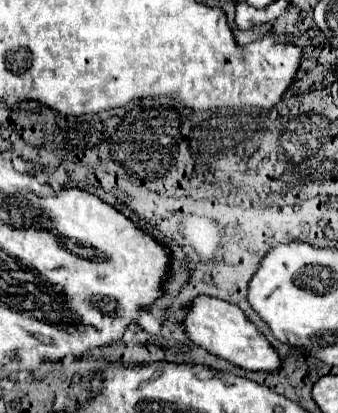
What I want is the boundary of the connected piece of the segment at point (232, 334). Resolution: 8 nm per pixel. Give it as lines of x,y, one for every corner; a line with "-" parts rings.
198,296
188,310
188,318
184,322
188,338
202,346
204,350
230,360
232,364
244,368
244,370
256,370
256,372
278,372
282,368
282,358
276,352
276,348
266,340
266,336
244,316
244,312
230,302
210,298
210,296

